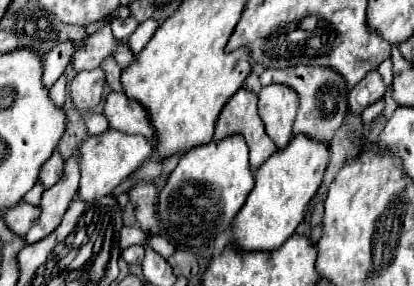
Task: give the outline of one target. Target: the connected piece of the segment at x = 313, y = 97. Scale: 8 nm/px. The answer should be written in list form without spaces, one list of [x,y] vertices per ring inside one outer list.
[[[288,67],[288,69],[266,69],[262,73],[262,85],[270,83],[282,83],[288,85],[296,91],[300,109],[298,109],[298,121],[294,123],[294,133],[296,135],[306,135],[312,137],[314,141],[320,141],[324,145],[330,145],[336,129],[342,125],[346,113],[348,113],[348,97],[344,89],[344,79],[326,67]]]

